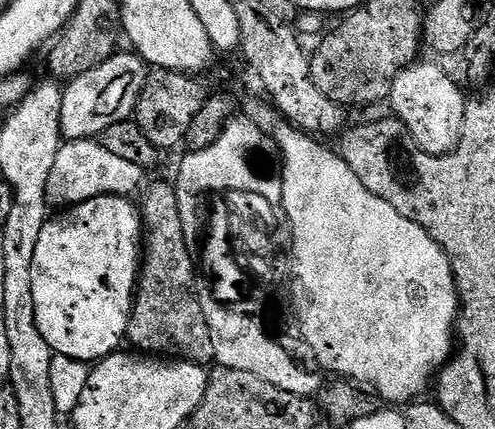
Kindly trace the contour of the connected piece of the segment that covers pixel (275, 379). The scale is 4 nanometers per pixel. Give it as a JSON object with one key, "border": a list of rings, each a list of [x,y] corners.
{"border":[[[218,320],[215,325],[216,338],[215,357],[218,366],[229,369],[241,369],[242,372],[253,373],[272,385],[277,385],[286,393],[293,393],[302,396],[314,396],[320,390],[320,376],[313,372],[300,370],[297,363],[291,363],[287,355],[275,347],[274,343],[268,342],[266,335],[263,335],[259,324],[250,324],[249,321]]]}

